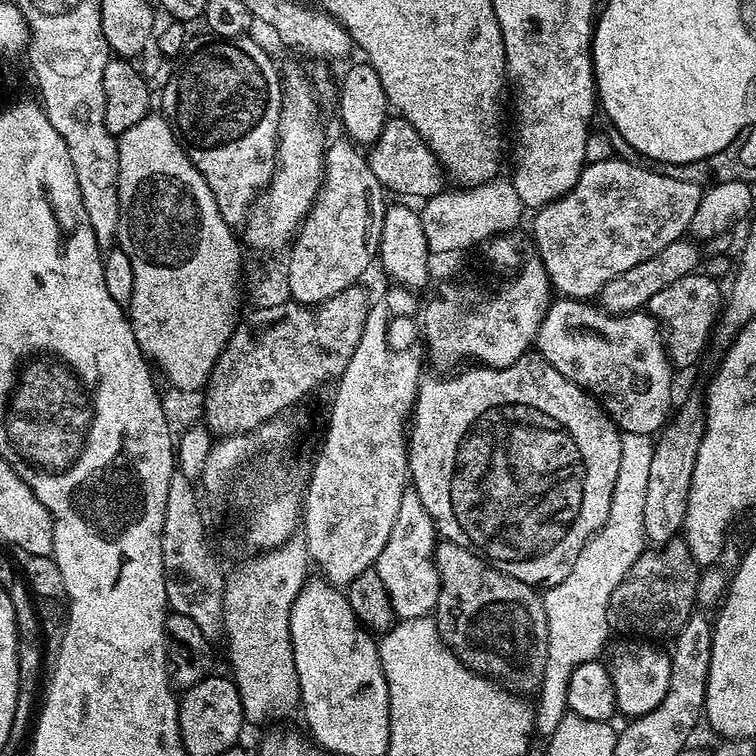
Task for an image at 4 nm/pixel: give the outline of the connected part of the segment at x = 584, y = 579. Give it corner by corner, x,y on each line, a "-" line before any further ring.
623,433
620,438
622,446
622,459
618,462
618,482
614,482
614,494
610,502
610,514
606,522
593,536
582,546
582,554
578,554
578,562
574,562
574,570
562,578
562,582
551,585
543,593
544,609
546,610
546,626
548,627
548,657
546,658
546,674
542,678
538,689
540,701
535,701
536,732
549,738
558,724
569,713
568,711
568,687
570,686
570,674
582,662
590,662
597,659
600,651
609,643
610,629
608,627
608,603
610,594
614,594
616,587
624,581
630,566
646,550
646,537
644,534
644,511
646,510
646,482
650,478
650,458
654,458
653,437
646,434

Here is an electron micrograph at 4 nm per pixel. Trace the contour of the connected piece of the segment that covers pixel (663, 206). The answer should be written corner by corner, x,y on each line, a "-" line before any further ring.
613,158
585,165
578,182
564,196
552,200
535,213
534,240
538,258
543,262
553,287
569,299
588,300
599,295
606,282
616,278
638,262
681,239
691,227
701,202
703,189
697,181
656,174
633,161

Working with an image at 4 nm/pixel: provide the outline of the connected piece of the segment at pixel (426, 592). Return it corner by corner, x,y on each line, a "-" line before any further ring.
415,490
405,491
402,506
398,506
398,518
394,518
394,530
390,530
390,538
386,538
386,546
374,565
374,571
382,578
400,620
426,616
435,609
440,593
436,569
437,543
436,524
426,506
422,506
422,498
418,498

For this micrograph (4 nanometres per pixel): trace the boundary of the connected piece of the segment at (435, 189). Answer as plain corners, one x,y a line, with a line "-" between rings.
395,119
387,121
383,135
377,138
367,153
368,165
370,170
374,170
374,178
378,178
378,182
389,193
397,192
400,195
397,197
400,198
408,198
404,196
429,198
445,191
446,176
436,161
436,155
430,150
430,146
426,146
418,130
405,124
403,119

